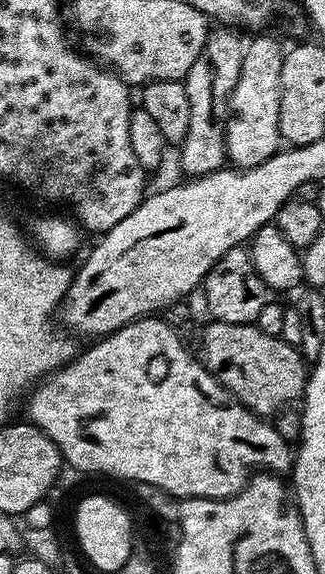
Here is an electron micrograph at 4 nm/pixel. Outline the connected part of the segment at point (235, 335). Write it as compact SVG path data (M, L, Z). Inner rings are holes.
M210 321L204 327L199 345L203 365L245 409L258 416L273 416L278 412L292 407L293 401L300 399L305 393L307 381L307 362L301 357L298 347L287 344L281 338L267 336L255 324L227 324L226 322Z

